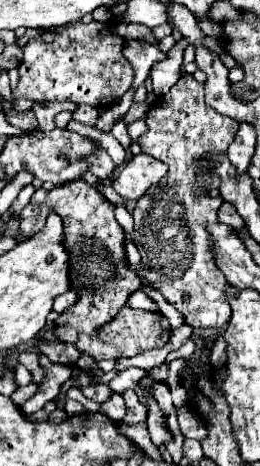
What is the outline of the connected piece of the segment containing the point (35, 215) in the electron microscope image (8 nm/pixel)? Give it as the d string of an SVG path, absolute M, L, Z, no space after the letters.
M70 182L52 190L38 188L30 200L30 208L22 212L22 220L30 216L30 238L44 228L52 212L64 220L64 248L70 258L70 290L78 294L76 304L58 316L56 326L68 324L80 334L98 336L100 328L112 322L116 314L128 306L130 294L140 288L138 274L128 266L124 230L114 216L114 204L88 182Z

